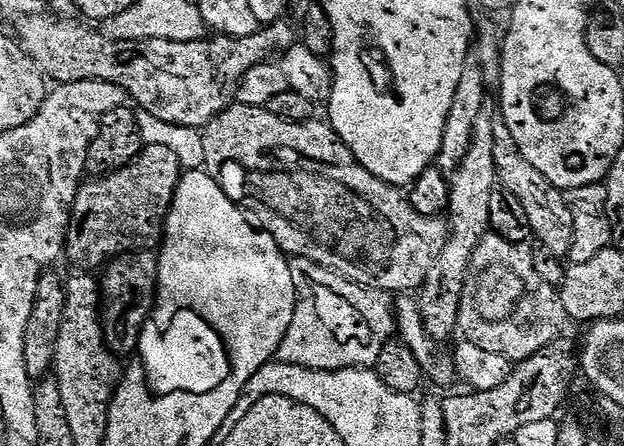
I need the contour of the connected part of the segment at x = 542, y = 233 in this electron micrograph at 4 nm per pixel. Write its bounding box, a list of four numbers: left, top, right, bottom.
[492,129,574,260]

